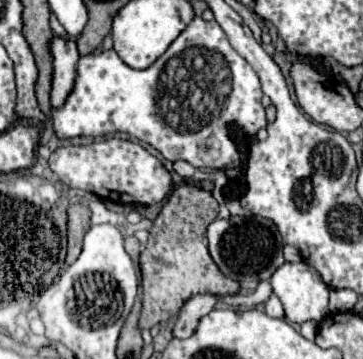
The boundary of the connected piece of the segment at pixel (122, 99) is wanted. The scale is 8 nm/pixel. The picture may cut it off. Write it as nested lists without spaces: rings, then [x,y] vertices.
[[[195,17],[169,45],[169,49],[147,69],[139,71],[127,67],[113,49],[81,57],[77,63],[75,85],[67,95],[65,105],[51,109],[51,123],[53,133],[59,139],[129,133],[131,137],[155,147],[167,161],[183,159],[195,169],[225,169],[245,159],[241,149],[261,127],[267,125],[261,97],[263,93],[257,73],[229,45],[219,23]]]

